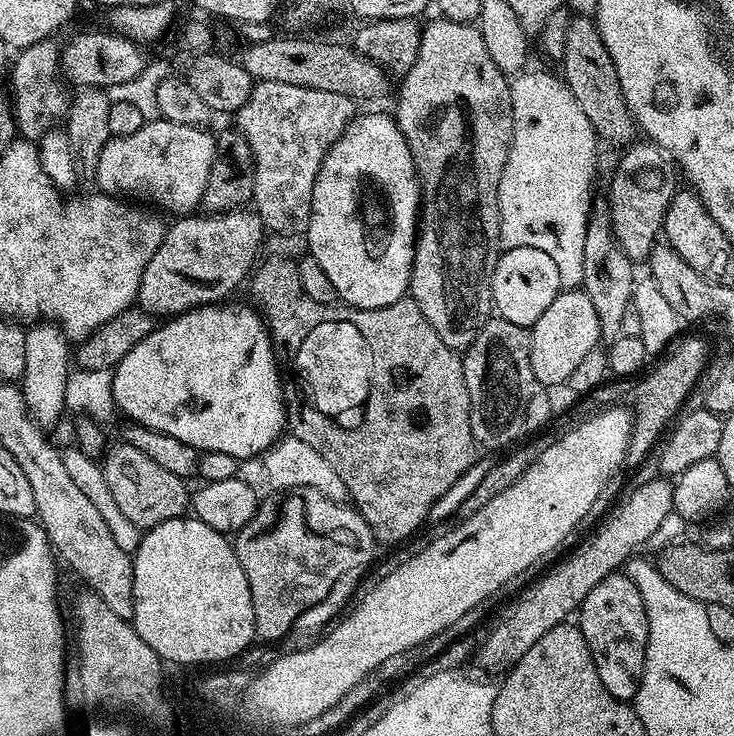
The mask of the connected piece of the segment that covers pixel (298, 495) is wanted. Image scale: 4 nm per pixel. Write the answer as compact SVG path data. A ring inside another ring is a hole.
M313 488L284 490L279 496L281 504L276 504L272 496L264 496L259 501L259 514L256 514L234 536L236 557L250 586L250 598L254 602L256 634L261 641L263 639L282 641L299 615L316 603L322 602L330 594L334 582L337 582L346 570L354 567L367 569L372 555L375 554L376 548L378 549L376 536L355 507L344 506L348 508L341 510L339 520L336 516L328 516L327 506L329 507L330 501L318 490Z

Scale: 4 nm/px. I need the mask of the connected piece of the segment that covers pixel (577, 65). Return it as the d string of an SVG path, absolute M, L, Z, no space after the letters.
M573 17L571 26L567 30L566 47L560 67L562 67L560 74L564 83L574 94L578 106L582 107L583 114L590 119L597 137L601 141L620 144L619 146L630 144L635 137L633 134L636 134L636 124L625 104L613 59L610 58L609 51L602 42L600 31L591 17Z

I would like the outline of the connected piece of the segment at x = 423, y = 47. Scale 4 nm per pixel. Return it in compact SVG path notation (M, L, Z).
M443 18L435 19L430 21L429 24L425 23L423 25L416 61L414 66L410 66L410 70L404 73L399 81L399 84L401 83L400 93L396 96L396 112L394 111L395 122L402 130L402 134L413 153L412 161L416 164L416 175L419 179L422 193L418 231L416 233L416 253L412 259L410 296L422 310L422 314L426 314L426 322L430 322L430 326L434 326L438 338L442 338L442 342L446 342L446 346L457 350L466 350L474 342L474 338L479 334L481 326L493 315L494 305L492 298L480 296L480 294L492 294L492 292L480 292L480 290L486 288L486 282L492 282L492 276L488 270L494 270L496 265L496 262L490 262L486 258L498 258L497 256L486 256L486 254L490 254L490 246L494 246L494 244L486 244L484 242L484 228L478 228L476 224L470 226L470 216L474 216L470 212L470 206L488 208L490 194L494 194L494 200L498 200L498 182L502 178L502 170L506 166L508 147L512 141L512 131L514 130L514 122L512 121L512 90L509 77L502 70L498 70L498 66L494 66L490 53L486 51L486 42L482 42L482 34L475 23L463 24L462 22L454 22L453 20Z

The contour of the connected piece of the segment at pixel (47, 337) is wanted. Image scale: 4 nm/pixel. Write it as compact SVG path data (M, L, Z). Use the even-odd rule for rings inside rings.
M36 322L26 331L26 366L22 377L22 391L26 398L26 406L30 414L36 419L36 423L45 430L52 430L52 427L60 420L60 415L66 412L64 395L66 394L67 378L70 373L70 341L64 335L60 325L51 322Z

